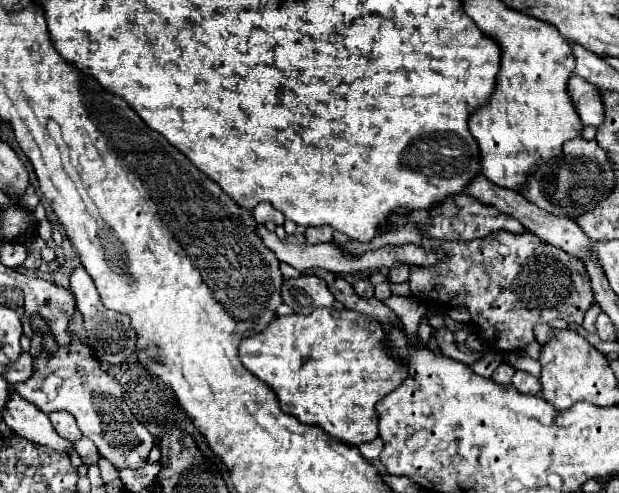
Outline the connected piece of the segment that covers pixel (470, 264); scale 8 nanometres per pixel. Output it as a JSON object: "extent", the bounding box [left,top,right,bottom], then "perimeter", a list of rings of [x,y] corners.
{"extent":[410,231,590,353],"perimeter":[[[494,231],[484,239],[474,241],[440,241],[428,235],[422,237],[420,243],[426,251],[444,251],[446,257],[436,265],[410,265],[410,293],[418,301],[428,299],[436,291],[436,299],[448,307],[468,307],[472,315],[472,323],[478,327],[482,339],[492,343],[492,347],[512,353],[522,351],[528,343],[534,341],[532,327],[536,323],[550,323],[554,319],[562,319],[566,323],[582,323],[586,309],[590,307],[590,277],[586,273],[584,263],[568,255],[566,251],[544,243],[534,233],[510,233],[510,231]]]}

